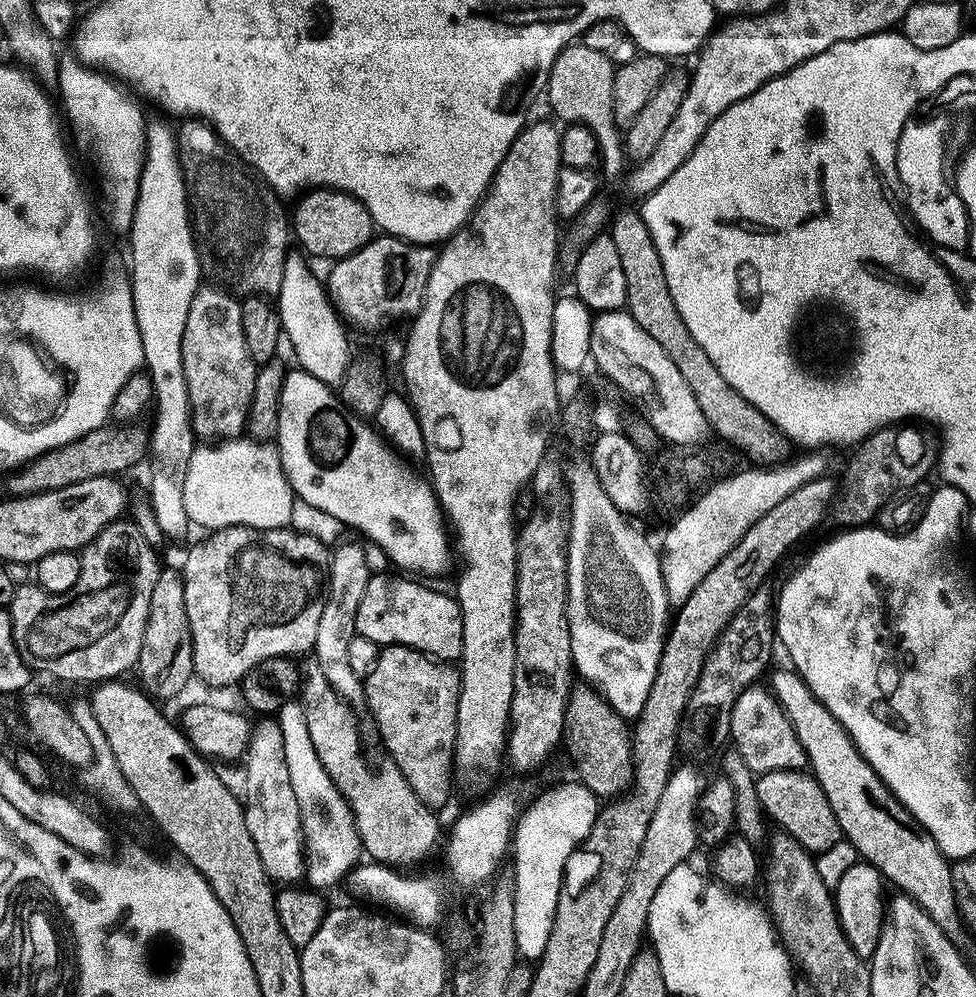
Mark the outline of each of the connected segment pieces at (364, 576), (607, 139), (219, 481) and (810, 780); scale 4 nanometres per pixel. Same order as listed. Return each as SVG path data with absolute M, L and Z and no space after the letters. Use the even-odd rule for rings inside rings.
M356 544L339 545L332 554L329 565L329 582L326 586L321 625L318 626L318 642L314 649L316 666L330 682L336 693L354 710L366 706L364 680L350 667L350 645L357 636L358 609L371 580L366 551Z
M583 42L566 48L554 62L554 70L548 79L546 97L557 121L565 120L565 125L586 126L598 139L601 157L600 172L603 183L616 184L625 179L628 168L627 153L624 149L624 136L617 126L614 114L614 82L616 69L613 59L596 50L586 50Z
M241 438L238 440L227 440L219 444L204 444L193 452L192 460L190 460L190 466L187 472L186 484L185 484L185 506L187 510L187 516L190 522L195 527L212 528L208 530L219 530L222 528L266 528L266 529L278 529L289 527L292 510L296 501L296 495L293 488L289 484L288 476L285 474L284 467L282 466L281 452L279 447L272 442L257 442L251 438Z
M771 772L759 777L756 786L763 815L771 817L781 833L792 836L807 852L824 853L842 840L840 823L830 806L830 798L815 776L804 772Z

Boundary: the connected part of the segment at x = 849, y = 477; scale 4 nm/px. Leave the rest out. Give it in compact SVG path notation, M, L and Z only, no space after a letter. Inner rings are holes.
M920 426L883 428L859 445L860 453L849 462L842 478L842 491L831 507L830 516L836 519L837 529L869 527L890 504L896 488L901 488L901 493L910 493L921 487L931 472L933 475L940 458L941 441L935 435L927 436L923 430Z

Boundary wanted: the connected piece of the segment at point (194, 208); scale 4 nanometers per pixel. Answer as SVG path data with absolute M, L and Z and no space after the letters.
M185 119L178 128L181 170L188 187L192 226L200 253L203 275L240 298L279 297L290 255L290 216L284 213L285 201L203 120Z

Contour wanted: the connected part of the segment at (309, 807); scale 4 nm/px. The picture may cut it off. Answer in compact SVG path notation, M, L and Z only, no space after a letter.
M296 706L292 712L293 728L287 733L288 751L291 753L290 763L295 769L292 773L292 785L294 794L300 803L300 814L304 818L304 839L306 841L306 880L313 889L324 890L320 888L332 888L340 879L347 877L361 863L362 845L360 843L360 834L356 831L356 817L352 815L352 807L348 805L347 800L341 796L330 774L322 766L322 762L317 760L312 753L312 743L308 733L308 723L304 717L303 707Z

